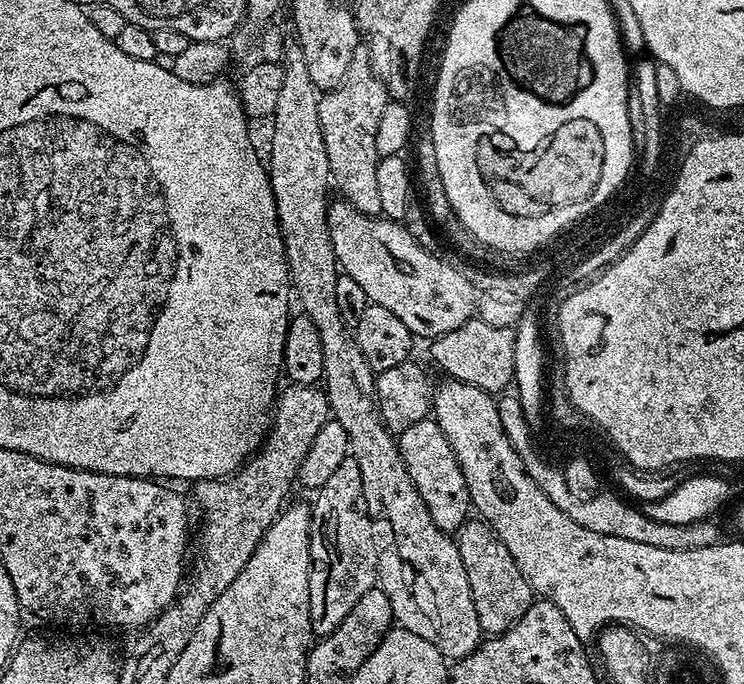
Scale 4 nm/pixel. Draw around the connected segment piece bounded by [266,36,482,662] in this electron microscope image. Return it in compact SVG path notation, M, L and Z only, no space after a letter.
M285 37L282 59L283 80L278 97L276 97L275 110L270 118L272 123L272 136L270 138L270 150L268 152L268 160L266 156L266 171L268 181L272 187L272 197L276 200L276 222L280 225L280 237L284 243L284 257L288 260L288 274L290 277L291 287L294 289L294 296L300 299L299 311L310 318L310 322L314 322L314 326L318 326L318 338L322 338L322 366L324 367L324 375L322 377L322 390L328 396L328 406L331 415L342 426L342 430L346 430L348 435L348 447L350 449L351 459L358 462L358 471L362 473L362 494L364 495L364 506L369 513L381 516L388 523L388 528L392 531L392 542L396 546L397 556L412 568L412 580L400 580L396 584L396 588L389 587L387 589L390 604L392 606L392 619L399 627L405 628L410 634L418 634L418 638L426 638L426 642L430 642L430 646L434 646L449 661L455 662L461 660L464 656L469 656L478 645L482 643L482 633L480 623L478 622L478 614L474 610L474 598L470 594L470 582L466 582L466 566L462 566L462 558L460 557L460 547L456 545L455 539L451 535L441 531L430 518L426 506L422 502L412 479L408 474L408 467L402 462L400 457L400 446L397 437L388 431L384 421L380 418L380 409L376 406L376 376L370 365L366 362L366 358L362 358L362 350L358 350L358 342L356 341L353 329L346 325L345 317L340 315L338 310L338 302L334 298L334 286L336 285L336 277L338 275L338 265L336 263L336 255L332 249L330 236L328 234L328 205L330 203L328 196L328 188L330 192L330 173L328 170L328 159L326 158L325 142L322 140L320 107L318 92L309 76L309 71L305 64L305 56L302 54L299 43L293 37Z

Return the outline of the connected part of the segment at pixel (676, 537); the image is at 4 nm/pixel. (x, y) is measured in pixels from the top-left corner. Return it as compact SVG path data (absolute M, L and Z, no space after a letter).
M601 490L590 502L572 500L566 511L574 522L578 522L586 530L594 530L598 534L606 534L614 538L626 538L629 542L643 542L646 546L658 546L662 550L694 550L721 543L720 528L716 520L709 518L696 524L672 525L670 522L655 521L647 517L640 506L631 508L629 501L623 495L615 496L612 492Z

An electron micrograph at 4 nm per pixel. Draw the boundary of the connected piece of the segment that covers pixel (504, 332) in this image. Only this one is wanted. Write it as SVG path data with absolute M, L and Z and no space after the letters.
M473 318L450 334L435 337L431 344L432 360L445 372L445 377L478 386L489 394L503 393L507 389L504 387L513 383L515 331L512 328L490 326L490 322Z

